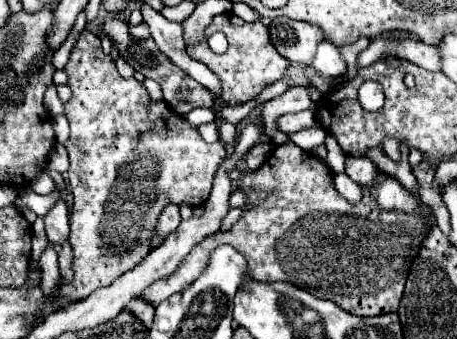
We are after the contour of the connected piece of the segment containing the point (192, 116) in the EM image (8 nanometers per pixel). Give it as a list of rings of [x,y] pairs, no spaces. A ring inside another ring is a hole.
[[[195,109],[193,113],[187,113],[185,115],[189,123],[193,123],[195,127],[199,125],[205,125],[205,123],[215,123],[219,119],[219,115],[213,111],[213,109]]]

